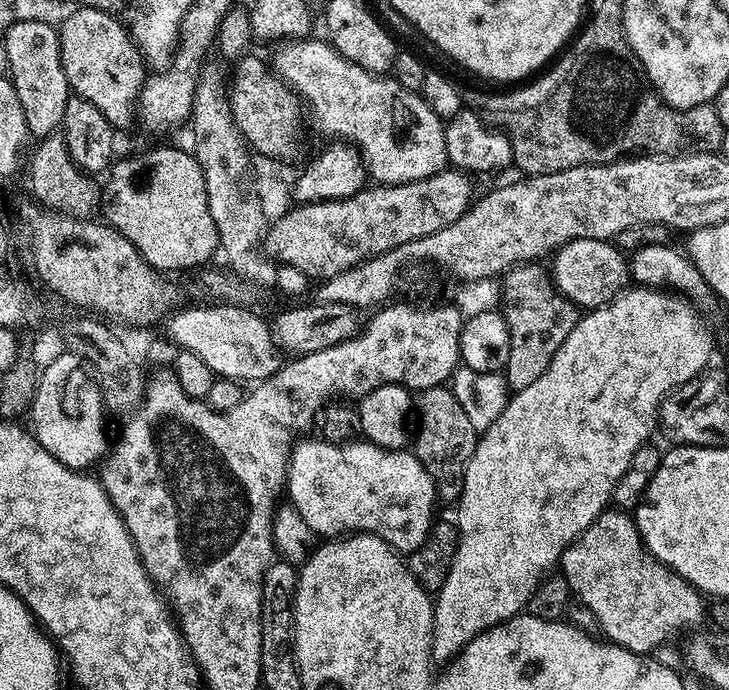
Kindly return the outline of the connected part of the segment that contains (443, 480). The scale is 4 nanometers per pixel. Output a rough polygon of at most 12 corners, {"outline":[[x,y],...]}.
{"outline":[[448,386],[415,397],[415,456],[459,501],[478,434]]}

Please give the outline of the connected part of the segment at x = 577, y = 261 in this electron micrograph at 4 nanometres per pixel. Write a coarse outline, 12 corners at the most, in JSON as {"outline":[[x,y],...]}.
{"outline":[[607,240],[555,253],[556,287],[581,310],[604,307],[630,280]]}

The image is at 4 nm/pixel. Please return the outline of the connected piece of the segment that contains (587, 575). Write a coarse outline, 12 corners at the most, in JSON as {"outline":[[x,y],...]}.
{"outline":[[606,510],[560,556],[628,652],[705,619],[705,597]]}

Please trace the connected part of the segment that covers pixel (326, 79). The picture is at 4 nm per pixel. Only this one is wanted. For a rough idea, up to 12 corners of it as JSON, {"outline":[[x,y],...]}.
{"outline":[[323,39],[275,71],[369,177],[445,171],[445,121],[395,78]]}

